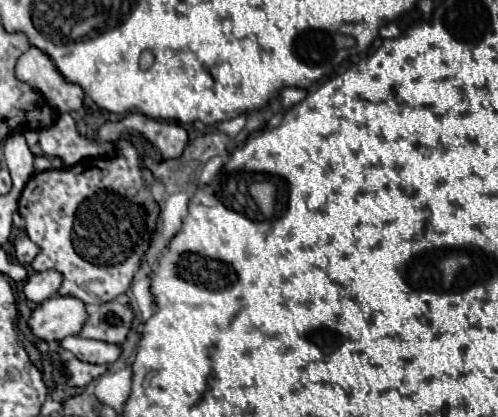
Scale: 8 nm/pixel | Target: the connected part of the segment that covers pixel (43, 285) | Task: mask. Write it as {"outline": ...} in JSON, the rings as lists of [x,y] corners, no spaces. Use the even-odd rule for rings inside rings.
{"outline":[[[49,269],[43,273],[31,273],[23,287],[25,297],[33,303],[43,303],[45,299],[57,295],[61,281],[63,281],[63,275],[55,269]]]}

